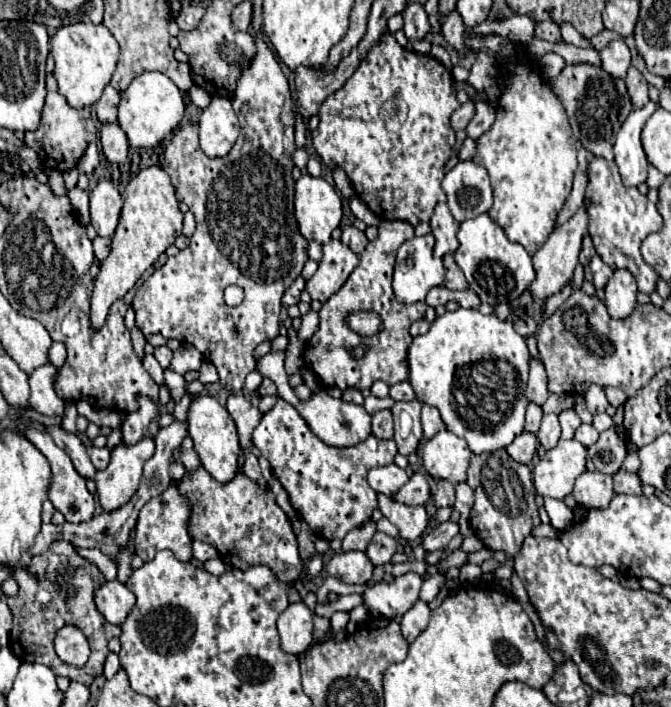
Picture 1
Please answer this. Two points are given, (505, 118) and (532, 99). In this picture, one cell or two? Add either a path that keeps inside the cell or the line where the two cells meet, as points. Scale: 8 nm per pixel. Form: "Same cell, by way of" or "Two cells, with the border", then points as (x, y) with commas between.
Same cell, by way of (509, 123)

